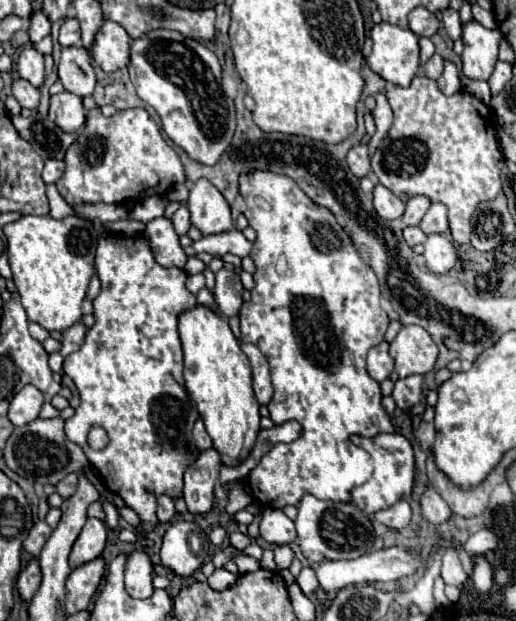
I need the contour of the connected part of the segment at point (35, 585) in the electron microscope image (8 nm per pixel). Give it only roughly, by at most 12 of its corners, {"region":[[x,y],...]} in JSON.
{"region":[[37,559],[19,573],[17,591],[31,601],[41,585]]}

